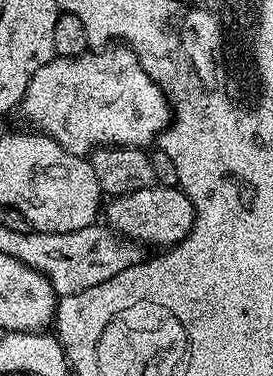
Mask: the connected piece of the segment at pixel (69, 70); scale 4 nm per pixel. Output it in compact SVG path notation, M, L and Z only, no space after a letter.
M107 45L74 58L56 57L36 71L28 83L20 104L20 112L31 123L33 130L47 135L68 153L89 156L99 147L149 148L170 125L172 108L162 86L142 68L138 55L125 45Z

